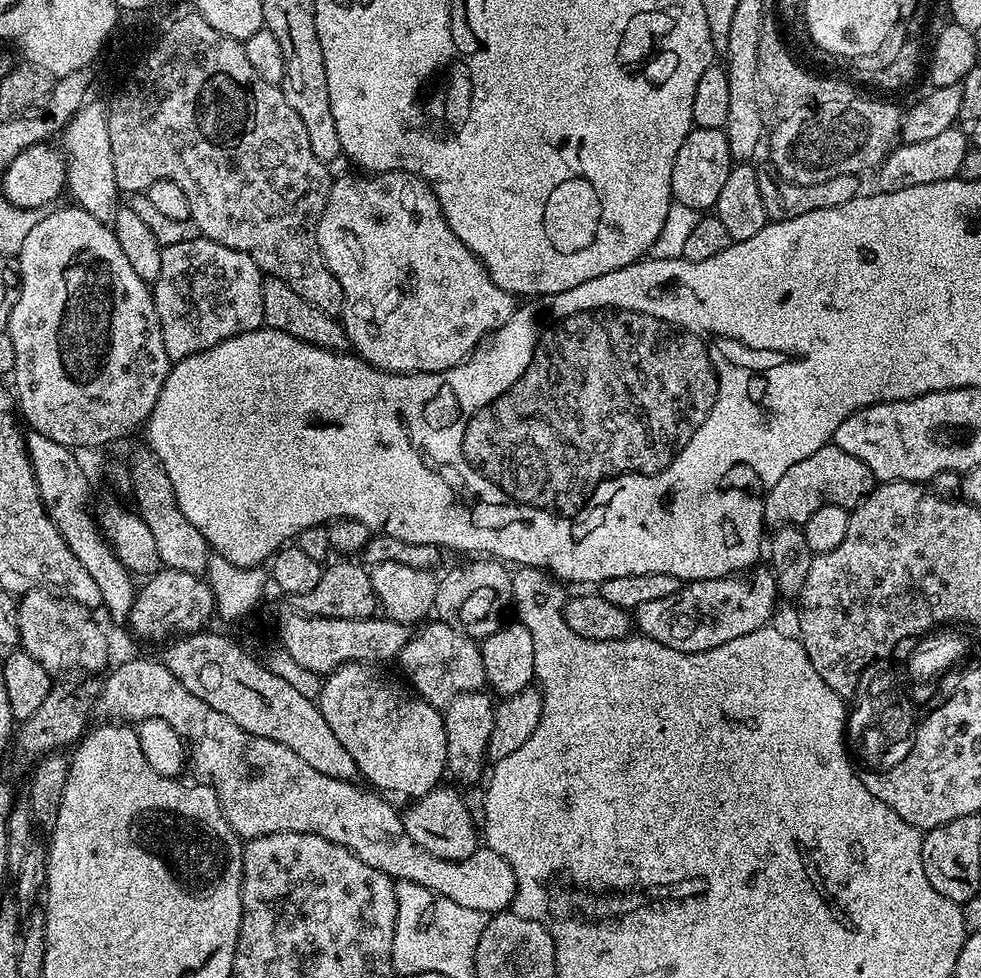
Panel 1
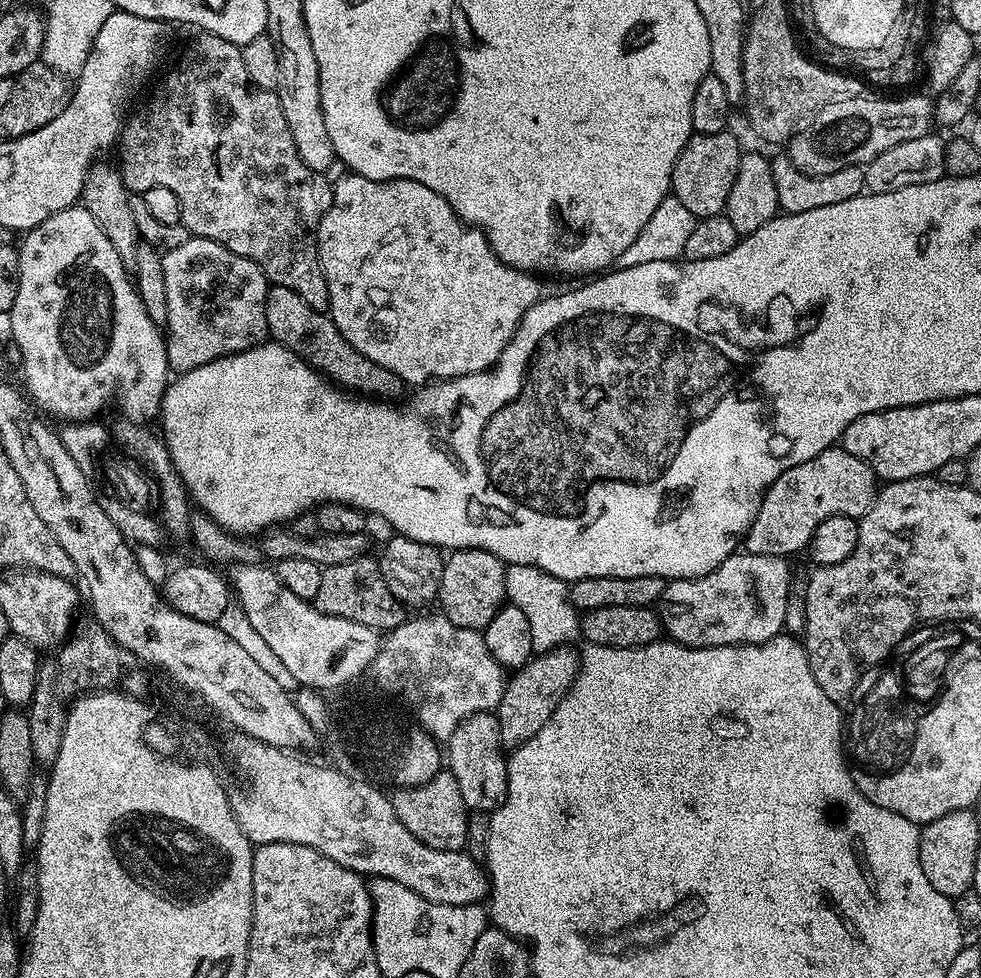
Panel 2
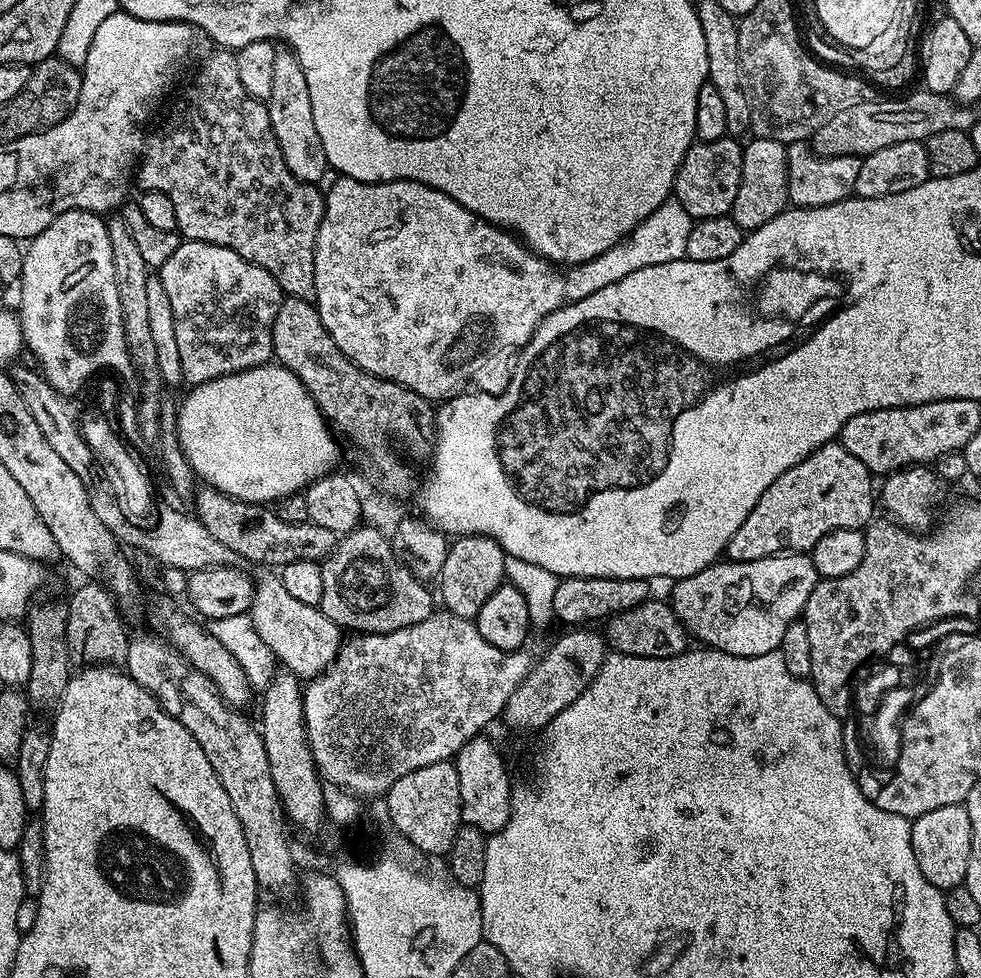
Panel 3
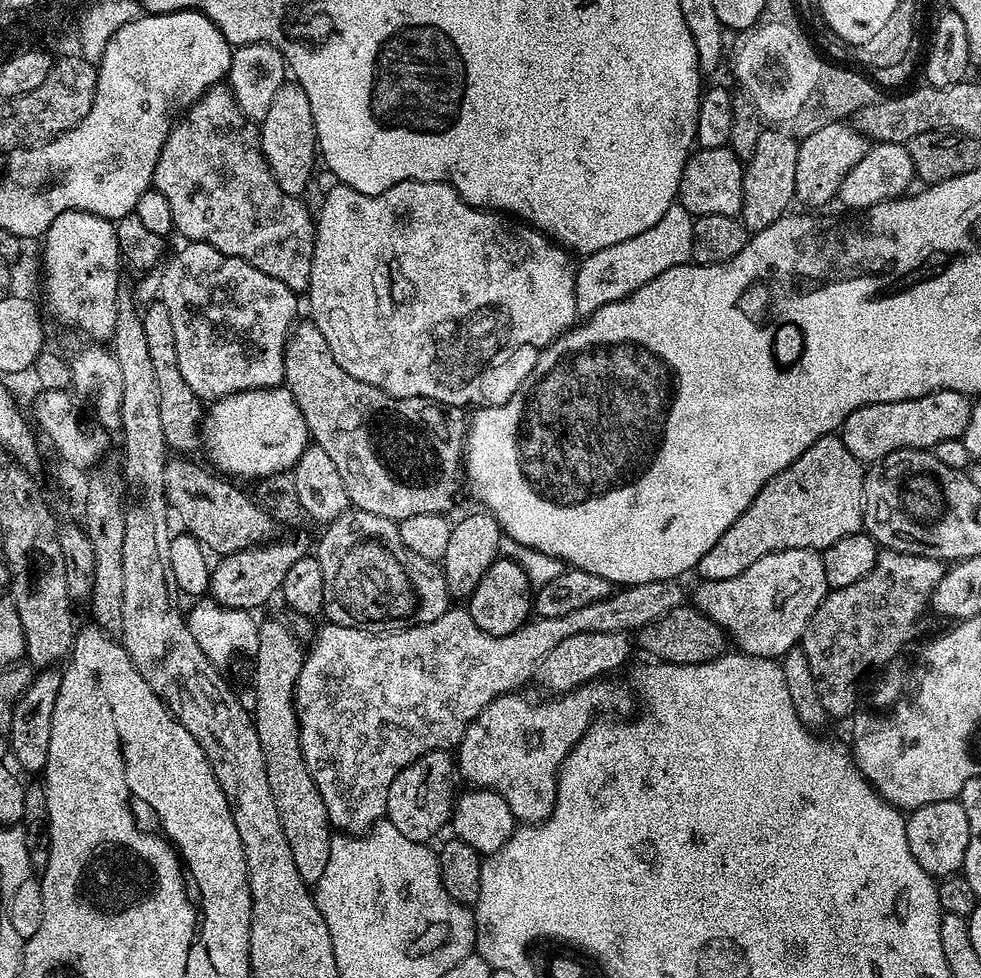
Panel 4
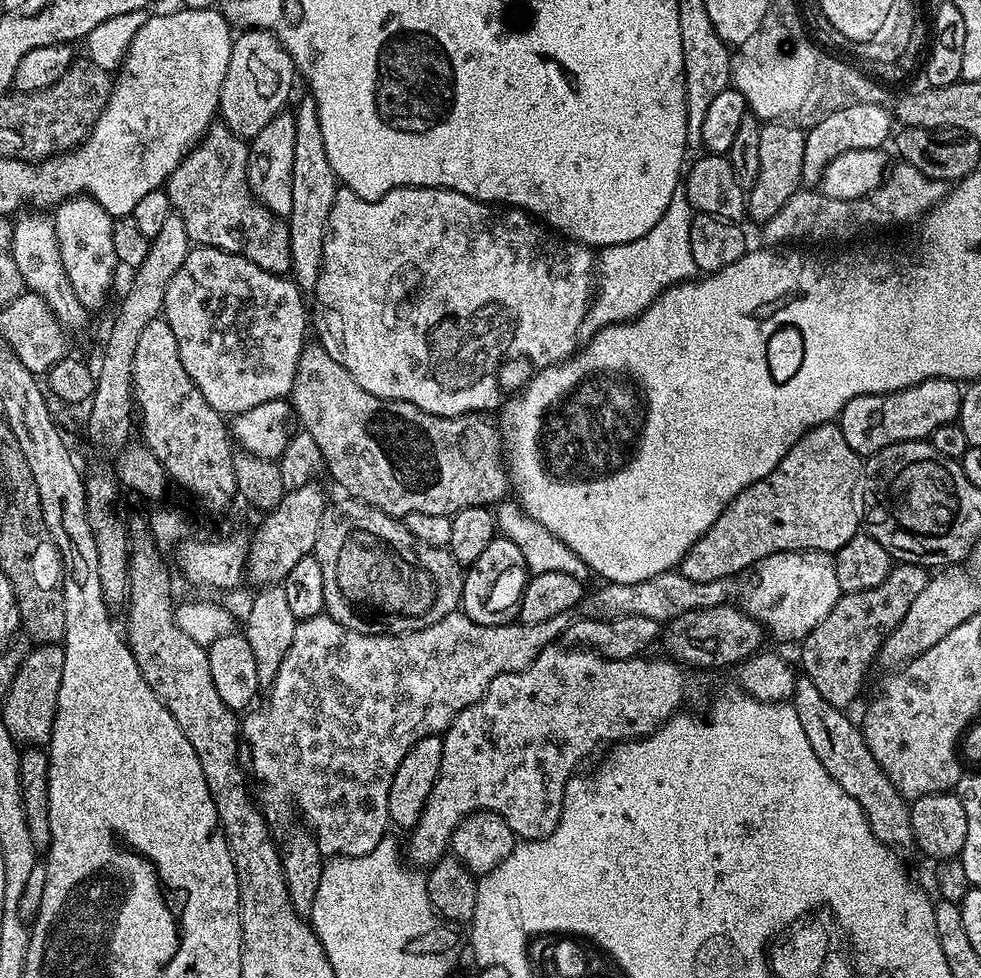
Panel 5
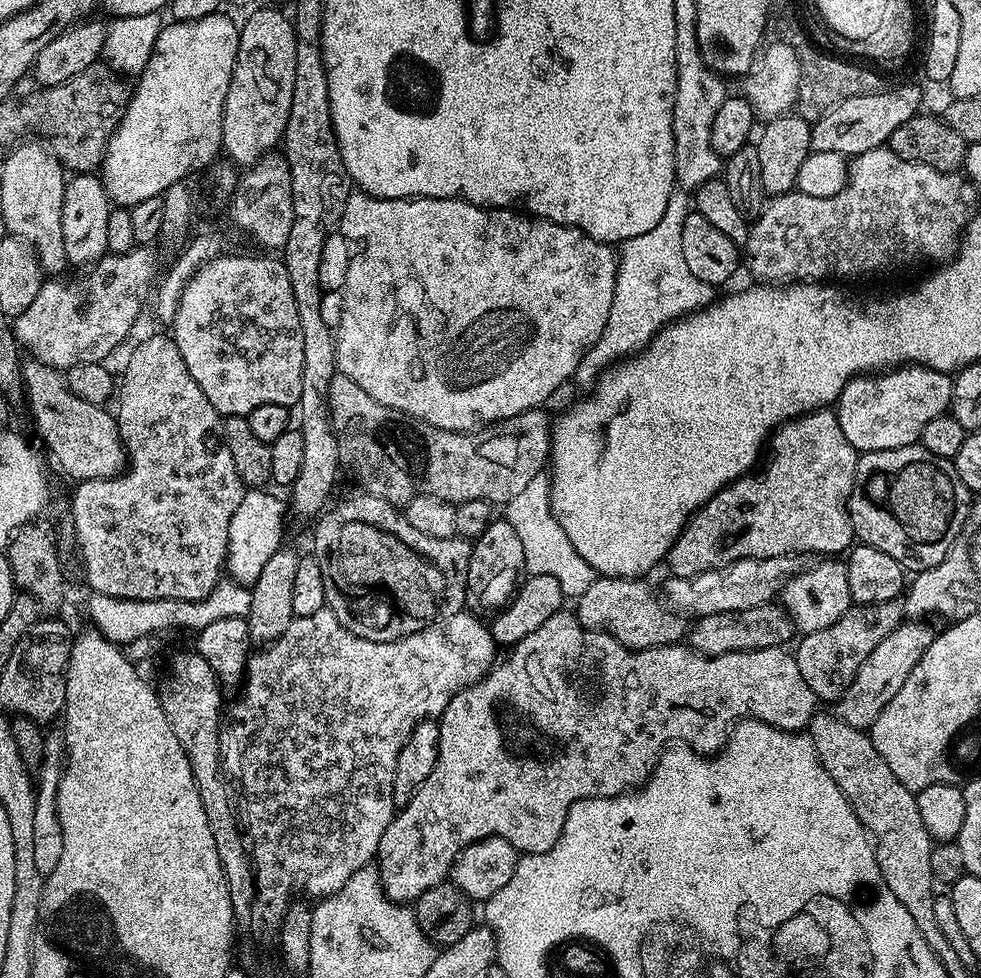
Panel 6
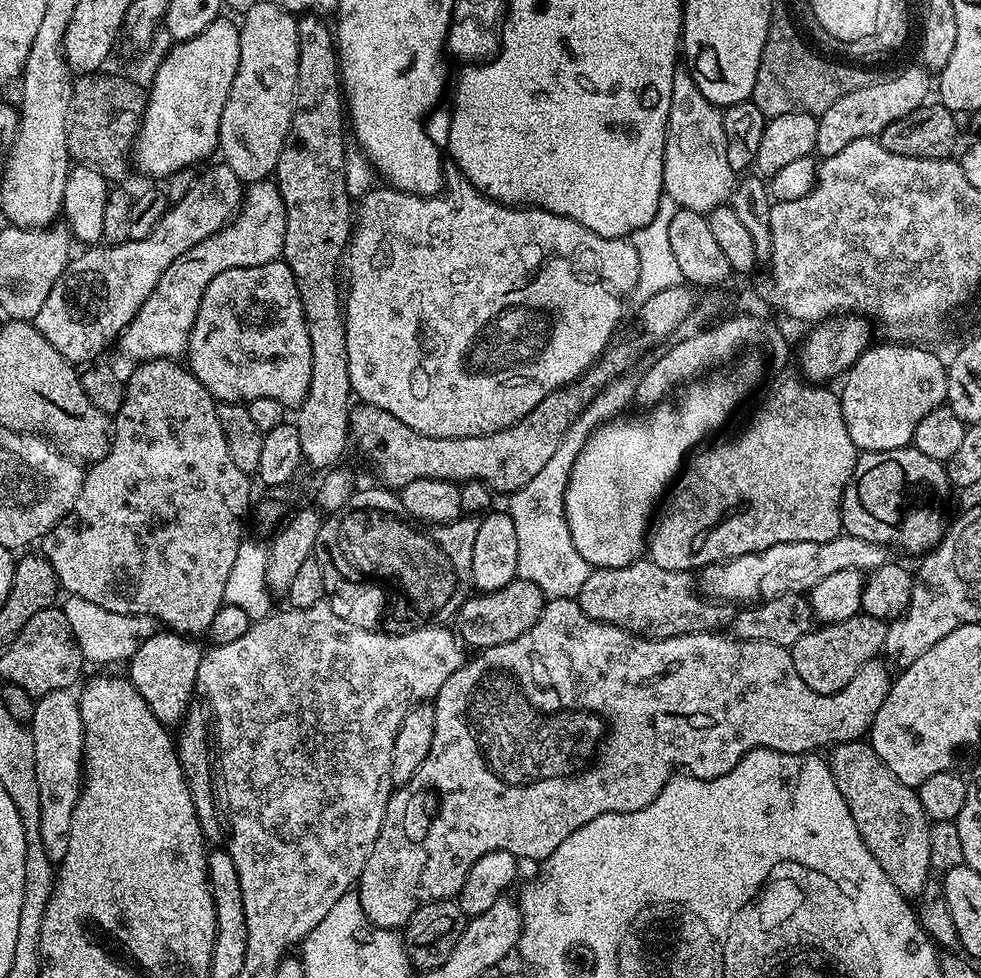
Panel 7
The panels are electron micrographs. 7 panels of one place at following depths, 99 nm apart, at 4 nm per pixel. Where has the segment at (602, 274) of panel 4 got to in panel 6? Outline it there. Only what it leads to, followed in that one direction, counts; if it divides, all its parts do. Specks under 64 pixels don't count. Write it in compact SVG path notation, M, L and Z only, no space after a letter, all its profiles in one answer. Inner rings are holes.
M685 189L672 190L665 213L653 230L621 243L618 250L614 302L610 302L610 318L602 326L602 334L580 360L575 383L591 386L613 364L645 349L656 333L682 316L707 308L715 299L715 287L695 277L683 257L683 223L692 211L692 202Z

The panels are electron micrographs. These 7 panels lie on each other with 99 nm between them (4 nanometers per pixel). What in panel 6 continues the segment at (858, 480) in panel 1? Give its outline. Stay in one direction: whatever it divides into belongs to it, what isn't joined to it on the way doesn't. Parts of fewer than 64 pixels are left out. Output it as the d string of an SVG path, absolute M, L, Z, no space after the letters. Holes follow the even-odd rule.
M817 408L814 412L797 416L795 420L786 421L770 437L763 461L764 469L762 464L759 470L740 476L721 492L714 493L701 508L692 513L688 525L678 534L668 551L667 571L673 576L690 578L706 570L725 568L739 560L765 560L800 552L847 553L854 544L848 499L854 486L857 459L856 448L846 442L846 434L842 434L842 426L838 426L835 411Z

